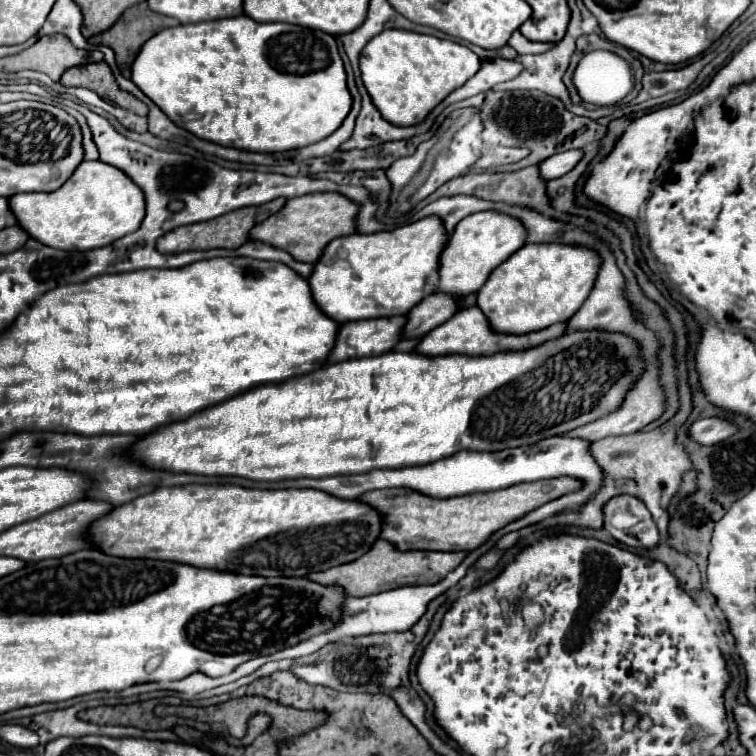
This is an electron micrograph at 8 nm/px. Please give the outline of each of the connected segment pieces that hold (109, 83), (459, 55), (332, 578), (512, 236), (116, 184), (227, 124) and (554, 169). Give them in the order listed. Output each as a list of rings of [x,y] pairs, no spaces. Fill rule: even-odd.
[[[106,62],[74,66],[62,74],[60,84],[62,86],[84,86],[88,90],[94,90],[100,98],[104,98],[120,108],[128,108],[130,112],[134,112],[138,116],[148,114],[148,106],[144,102],[136,100],[134,96],[130,96],[128,92],[118,88]]]
[[[386,30],[374,36],[360,56],[362,82],[372,104],[376,104],[382,118],[398,126],[422,122],[436,104],[452,90],[460,88],[478,70],[480,58],[468,46],[408,30]]]
[[[376,540],[366,556],[360,556],[350,564],[340,564],[338,568],[330,568],[326,572],[312,572],[306,578],[314,580],[316,584],[338,584],[342,590],[346,590],[346,596],[370,596],[410,584],[436,584],[452,568],[456,568],[464,560],[464,556],[466,552],[396,552],[390,542],[386,544],[386,540]],[[426,568],[440,578],[426,578]]]
[[[478,212],[460,220],[458,226],[450,232],[446,248],[440,256],[440,272],[438,272],[438,288],[436,292],[446,292],[450,296],[466,296],[478,292],[490,272],[508,260],[518,248],[522,248],[526,240],[526,230],[516,218],[498,212]]]
[[[100,160],[82,162],[74,170],[74,174],[54,192],[24,192],[24,194],[14,194],[8,200],[10,200],[10,208],[14,208],[14,216],[18,216],[18,226],[26,230],[30,238],[46,246],[52,246],[56,250],[68,250],[68,252],[70,250],[84,252],[112,244],[114,240],[138,230],[142,216],[146,212],[142,190],[130,178],[126,178],[124,172]]]
[[[246,14],[174,26],[154,34],[132,64],[132,80],[180,128],[202,140],[248,152],[284,152],[324,140],[352,108],[334,36],[284,22],[262,24]]]
[[[568,150],[562,154],[554,154],[546,160],[542,160],[542,164],[538,164],[540,176],[544,176],[544,180],[560,178],[566,172],[570,172],[578,164],[580,158],[582,158],[582,150]]]

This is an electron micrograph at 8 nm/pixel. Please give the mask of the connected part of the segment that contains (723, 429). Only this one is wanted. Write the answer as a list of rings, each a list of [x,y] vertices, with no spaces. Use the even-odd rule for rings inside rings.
[[[704,418],[690,424],[688,436],[702,446],[710,446],[726,440],[726,436],[732,436],[736,430],[738,428],[724,418]]]

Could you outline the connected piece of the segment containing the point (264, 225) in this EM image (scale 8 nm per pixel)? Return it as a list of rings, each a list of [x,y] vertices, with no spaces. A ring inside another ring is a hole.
[[[334,192],[306,194],[300,198],[286,200],[286,204],[280,212],[276,212],[274,216],[256,224],[250,230],[250,240],[258,240],[258,242],[270,244],[274,248],[282,248],[294,260],[314,264],[320,258],[320,254],[328,242],[356,232],[356,222],[354,222],[356,214],[358,214],[358,206],[354,202],[350,202],[348,198],[344,198],[342,194],[334,194]]]

